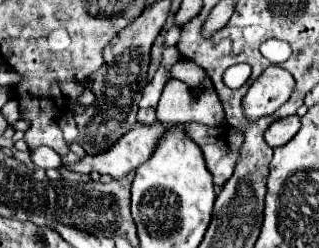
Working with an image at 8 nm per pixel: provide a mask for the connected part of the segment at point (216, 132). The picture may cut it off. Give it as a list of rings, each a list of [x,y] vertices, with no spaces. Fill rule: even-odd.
[[[185,123],[181,127],[191,137],[191,141],[199,145],[207,169],[213,175],[213,183],[221,187],[235,171],[243,135],[229,125],[207,127],[201,123]]]

